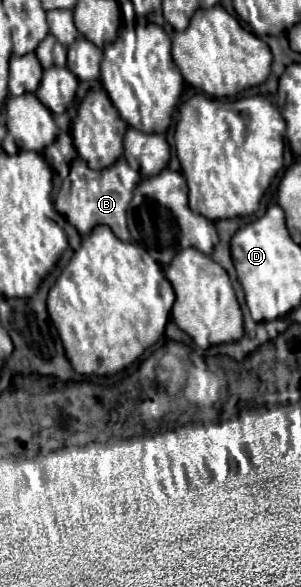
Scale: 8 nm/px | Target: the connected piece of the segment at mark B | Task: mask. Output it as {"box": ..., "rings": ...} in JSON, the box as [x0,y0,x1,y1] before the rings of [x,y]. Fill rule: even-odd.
{"box":[54,157,140,241],"rings":[[[77,157],[71,163],[71,171],[61,185],[61,191],[54,201],[54,206],[61,215],[67,217],[67,221],[81,235],[87,235],[95,225],[109,225],[111,231],[121,241],[129,241],[131,235],[127,229],[127,208],[140,179],[139,172],[130,167],[124,158],[119,159],[105,171],[95,173],[93,169],[87,167],[83,159]]]}

